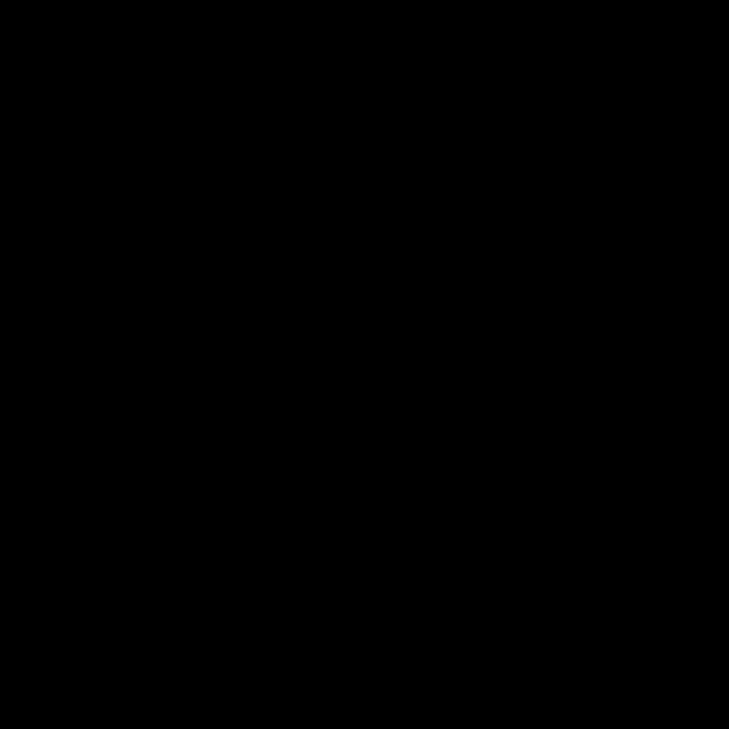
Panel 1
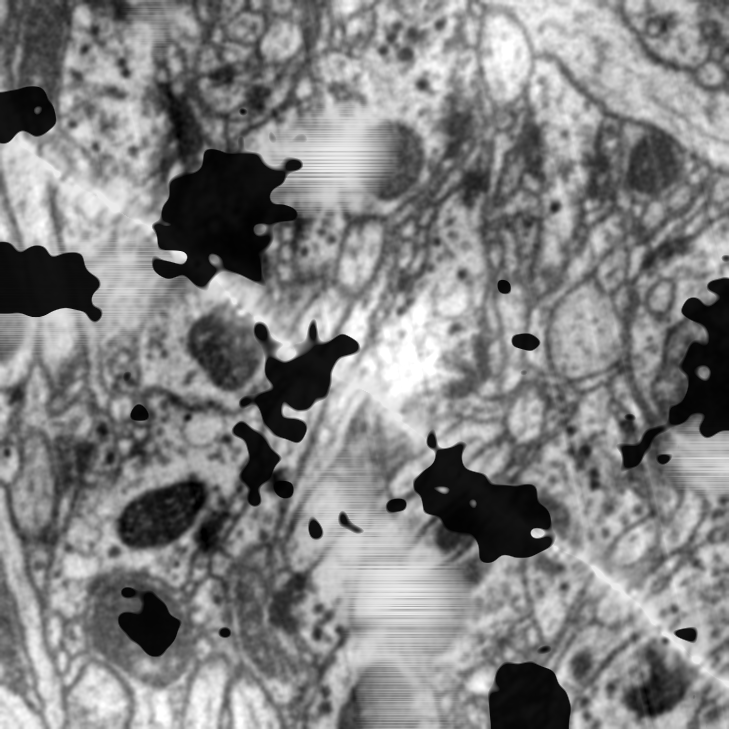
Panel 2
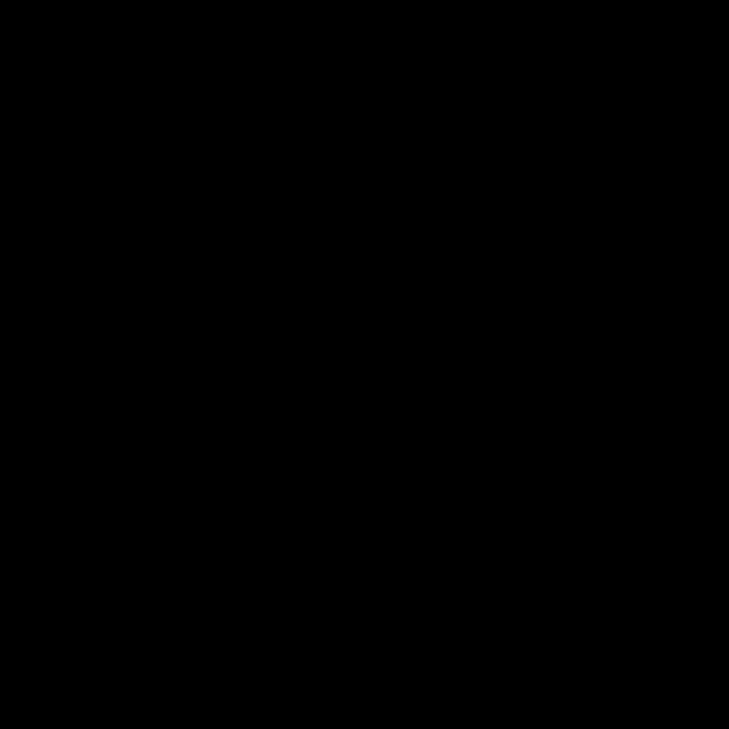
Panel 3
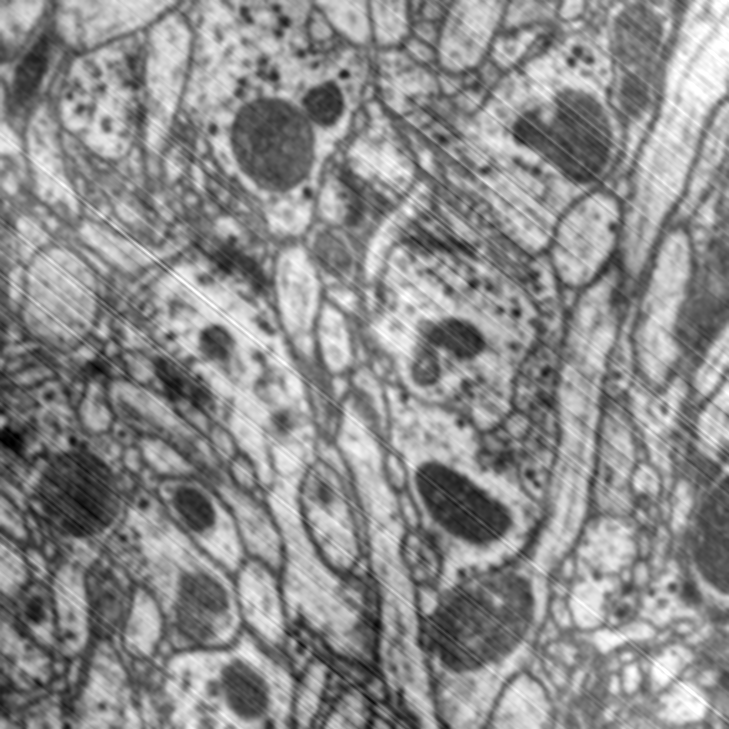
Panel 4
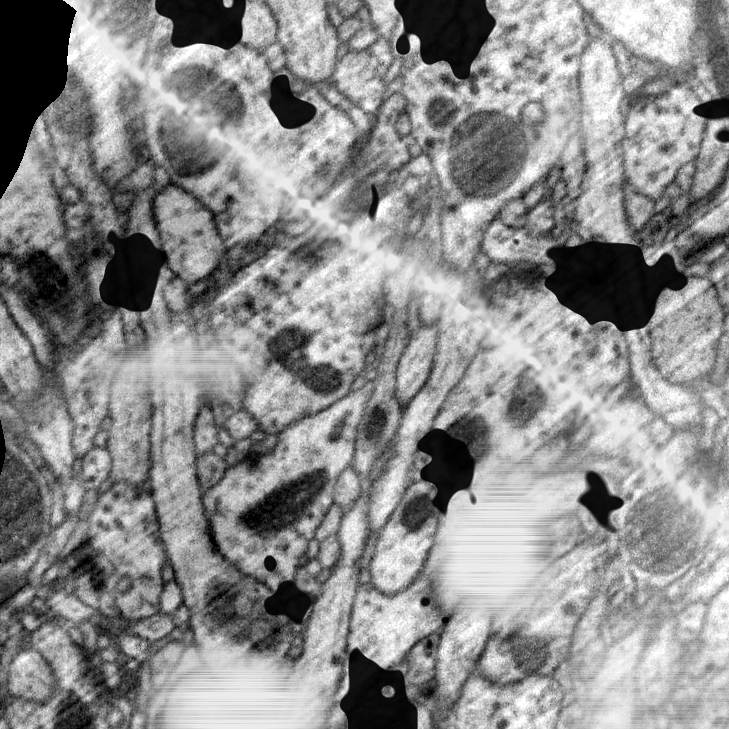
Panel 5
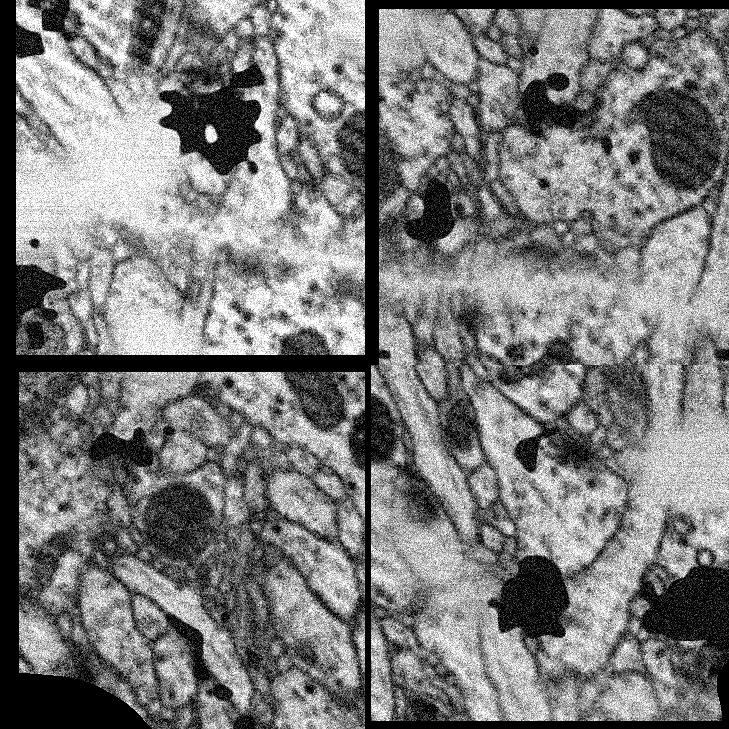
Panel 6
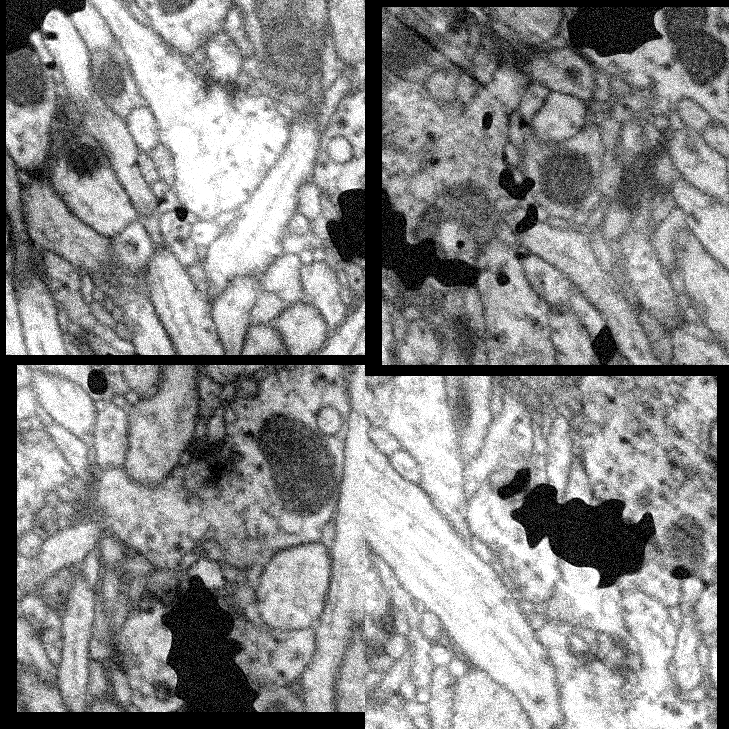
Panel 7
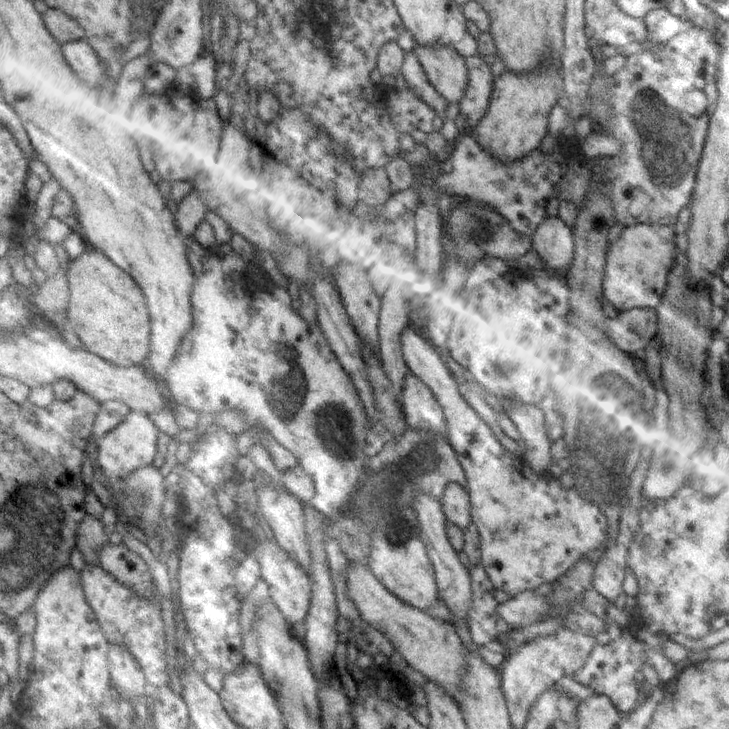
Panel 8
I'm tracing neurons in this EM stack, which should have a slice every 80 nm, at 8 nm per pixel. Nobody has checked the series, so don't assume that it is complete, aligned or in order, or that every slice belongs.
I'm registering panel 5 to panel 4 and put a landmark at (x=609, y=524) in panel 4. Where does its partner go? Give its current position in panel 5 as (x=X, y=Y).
(x=129, y=511)

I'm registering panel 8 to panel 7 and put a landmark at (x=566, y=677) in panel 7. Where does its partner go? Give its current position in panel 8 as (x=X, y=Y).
(x=191, y=267)

